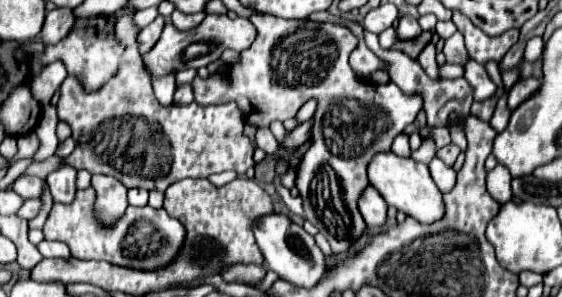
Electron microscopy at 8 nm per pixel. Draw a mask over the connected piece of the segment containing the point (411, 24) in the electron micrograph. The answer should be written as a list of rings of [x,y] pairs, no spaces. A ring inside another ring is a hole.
[[[402,16],[400,18],[400,24],[398,24],[398,36],[400,36],[400,40],[416,38],[420,32],[422,32],[422,28],[418,26],[418,22],[416,22],[414,16]]]

